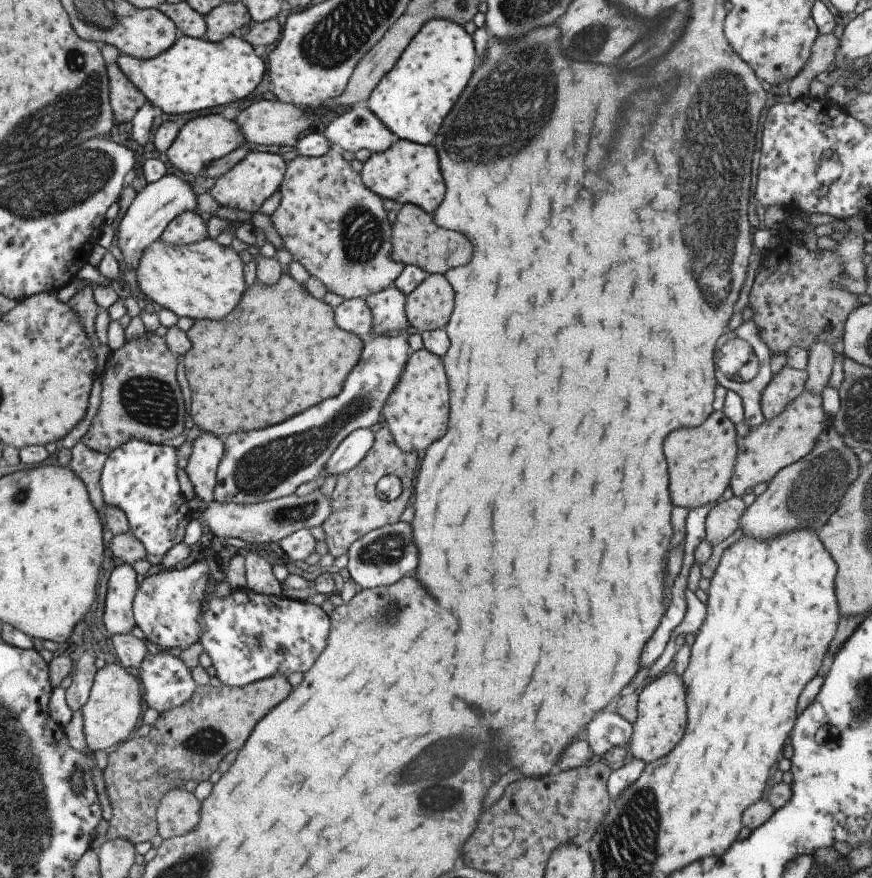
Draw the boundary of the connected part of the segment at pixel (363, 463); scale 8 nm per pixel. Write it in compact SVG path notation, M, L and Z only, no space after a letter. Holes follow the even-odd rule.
M387 426L375 433L375 441L368 454L355 467L338 475L337 484L331 494L332 514L323 522L322 528L326 533L324 541L332 556L347 554L352 543L365 534L400 520L414 492L414 472L418 470L418 462L420 456L404 452L395 443ZM386 474L398 476L404 484L404 492L393 501L384 501L376 494L376 482Z

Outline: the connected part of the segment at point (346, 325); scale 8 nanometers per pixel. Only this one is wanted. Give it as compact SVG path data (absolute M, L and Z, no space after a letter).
M363 298L345 299L334 307L336 324L345 331L357 334L363 342L371 339L373 314Z

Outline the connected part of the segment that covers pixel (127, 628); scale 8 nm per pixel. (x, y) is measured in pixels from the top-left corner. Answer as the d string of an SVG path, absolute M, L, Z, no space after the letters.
M123 563L113 569L108 581L103 621L113 634L130 633L136 625L133 600L139 587L132 565Z

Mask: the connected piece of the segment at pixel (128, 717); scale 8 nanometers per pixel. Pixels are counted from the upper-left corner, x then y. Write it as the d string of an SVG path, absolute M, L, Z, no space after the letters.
M111 664L98 670L94 677L88 700L81 708L87 746L92 751L110 751L130 739L142 716L141 681L129 674L122 665Z

